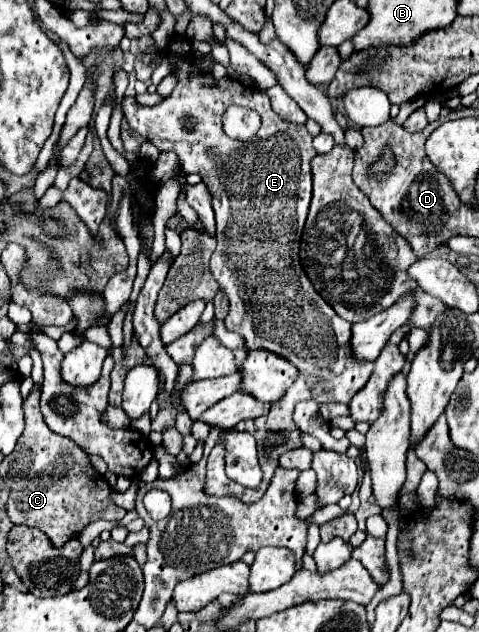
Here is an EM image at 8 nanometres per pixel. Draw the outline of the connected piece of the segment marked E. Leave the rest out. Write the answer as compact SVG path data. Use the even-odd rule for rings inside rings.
M174 39L170 43L168 49L159 50L155 47L153 51L145 48L143 53L144 65L152 62L158 66L165 58L173 57L174 71L178 77L178 87L170 93L170 97L166 101L162 101L162 105L156 107L146 107L146 105L138 105L134 98L124 98L122 100L122 111L124 117L130 125L132 131L136 131L138 127L138 135L146 137L150 143L154 143L160 151L174 151L182 163L182 171L184 173L198 173L204 181L204 185L208 187L208 191L214 197L214 213L216 213L216 251L210 259L210 271L214 275L214 279L220 283L220 287L224 289L224 293L230 299L230 313L224 319L226 329L240 333L246 341L248 349L268 349L274 351L278 355L282 355L284 359L292 361L292 365L298 367L300 375L296 379L296 383L288 389L286 397L282 397L280 401L272 403L270 413L256 417L256 419L248 419L248 421L240 421L234 431L246 431L250 435L256 437L258 443L258 451L260 451L260 465L262 465L262 483L256 489L245 488L242 485L230 480L225 473L224 456L226 449L224 443L214 445L208 457L206 467L206 485L204 491L208 495L236 495L240 497L244 503L252 503L258 501L266 487L270 485L274 467L279 464L279 457L288 451L288 447L284 443L274 445L274 447L266 447L264 441L270 435L280 435L286 441L286 429L288 427L296 427L292 421L292 411L296 401L302 399L312 399L318 403L328 403L328 401L340 401L340 403L348 403L366 383L368 377L372 375L374 363L362 363L356 361L352 357L352 347L350 347L350 339L352 339L352 323L344 321L312 287L310 279L306 277L302 265L300 265L300 235L304 229L304 221L308 215L308 205L310 205L310 197L312 197L312 173L310 173L310 161L316 155L316 149L312 147L312 135L306 131L304 125L294 125L288 121L282 121L270 107L270 99L264 97L264 93L260 93L254 87L246 87L240 81L222 77L222 79L214 79L210 73L192 73L190 71L190 59L192 59L192 49L190 43L184 39ZM230 105L242 105L248 109L254 109L260 113L262 117L262 127L256 135L256 141L266 139L266 143L244 143L244 141L236 141L232 137L228 137L222 129L222 115ZM206 151L212 151L212 157L206 155Z

